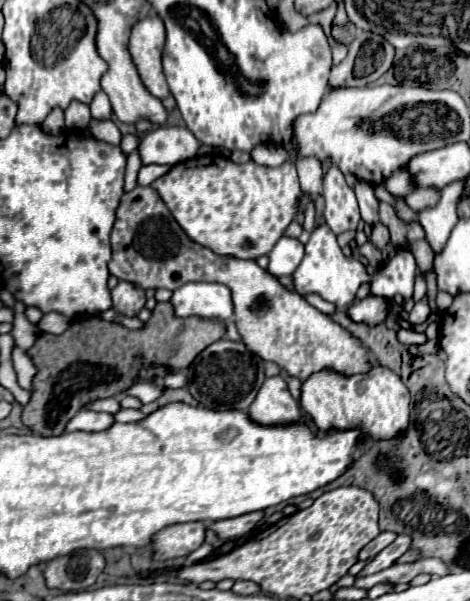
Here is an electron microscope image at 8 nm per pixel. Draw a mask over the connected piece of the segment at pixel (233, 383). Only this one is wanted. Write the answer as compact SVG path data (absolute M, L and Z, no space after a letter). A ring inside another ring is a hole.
M228 338L210 344L204 352L200 352L200 356L188 368L190 394L198 400L200 406L216 408L216 410L240 408L246 412L254 402L264 380L266 380L264 360L258 354L250 352L244 342L232 342Z

